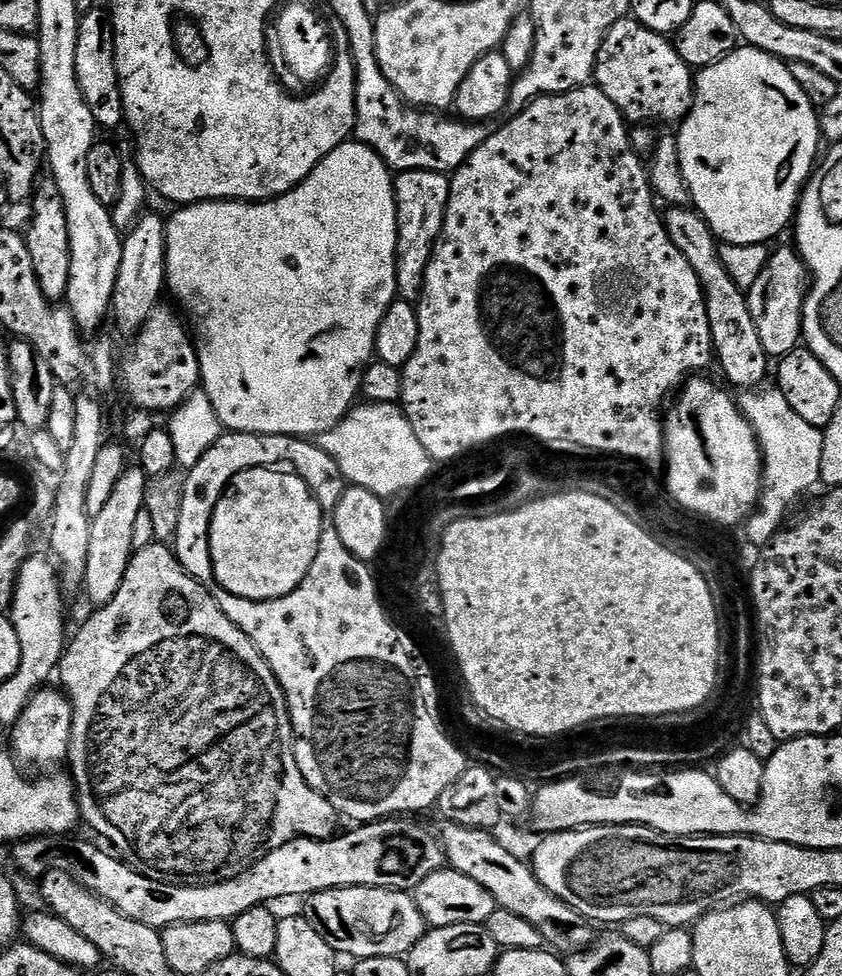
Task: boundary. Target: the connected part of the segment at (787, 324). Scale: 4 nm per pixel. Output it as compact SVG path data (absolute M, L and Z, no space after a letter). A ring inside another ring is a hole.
M795 247L780 248L769 255L762 274L758 274L758 282L747 289L750 314L754 318L754 326L758 326L758 338L762 338L762 346L766 346L769 357L779 358L790 354L801 343L804 331L804 297L810 287L808 269L804 266L804 259Z

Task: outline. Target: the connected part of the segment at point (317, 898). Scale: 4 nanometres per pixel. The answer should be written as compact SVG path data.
M335 888L322 890L307 897L306 915L314 930L330 942L341 957L378 958L379 956L403 956L424 937L426 921L415 899L408 892L396 892L393 888Z

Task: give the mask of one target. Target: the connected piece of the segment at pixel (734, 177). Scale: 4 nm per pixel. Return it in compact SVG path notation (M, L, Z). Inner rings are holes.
M740 46L737 47L735 52L731 52L729 56L722 58L722 62L718 62L709 68L699 69L694 80L692 108L679 125L678 131L680 131L680 137L675 137L674 143L678 146L682 174L688 183L688 193L692 195L695 211L703 216L704 221L711 226L717 240L724 244L768 244L787 224L789 227L793 223L800 203L800 193L804 191L804 186L808 183L814 171L814 165L817 163L818 153L821 151L822 137L820 135L820 117L817 105L812 104L810 98L806 98L802 86L798 86L798 82L794 82L792 69L785 61L757 48Z

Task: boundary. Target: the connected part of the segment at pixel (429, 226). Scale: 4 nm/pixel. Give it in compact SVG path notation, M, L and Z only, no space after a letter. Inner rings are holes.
M410 170L395 177L398 246L396 247L396 295L401 300L419 301L424 289L426 266L446 218L450 180L443 172Z

